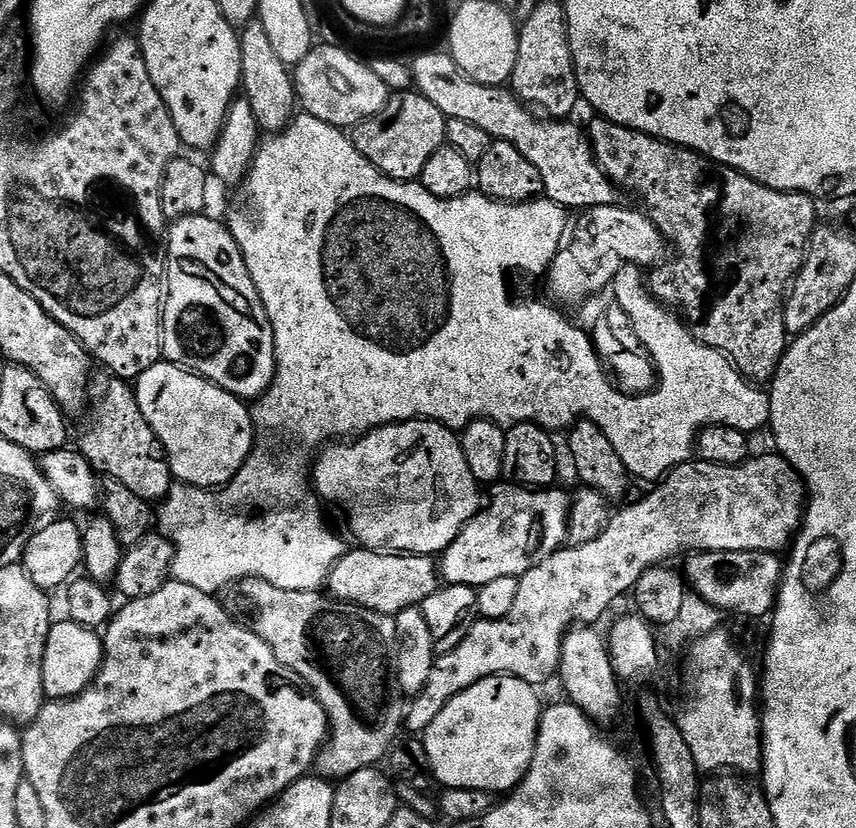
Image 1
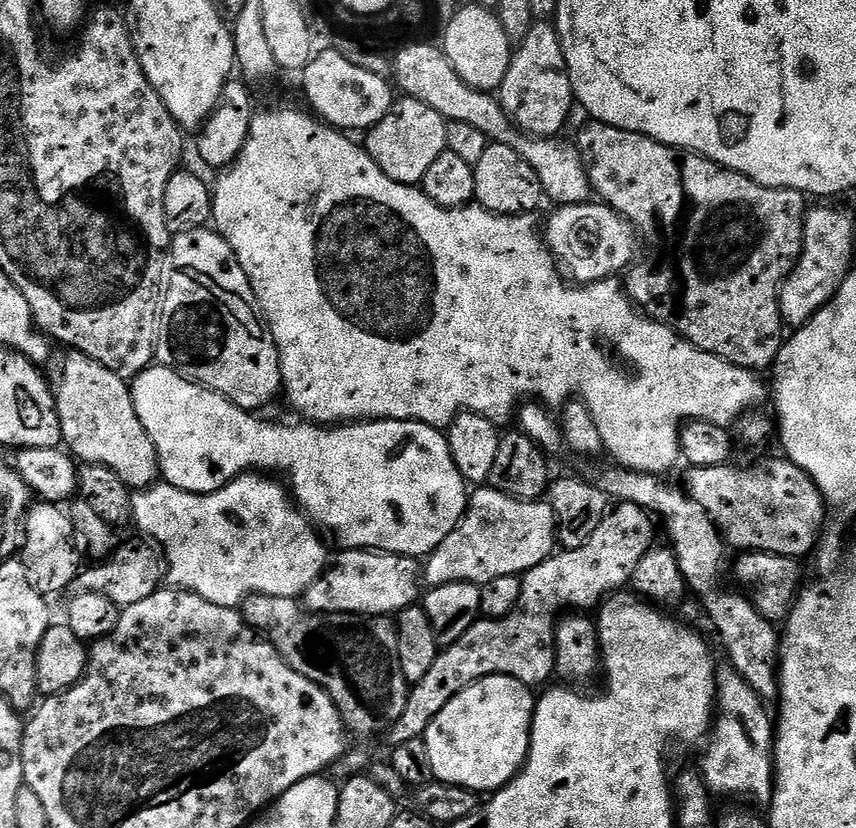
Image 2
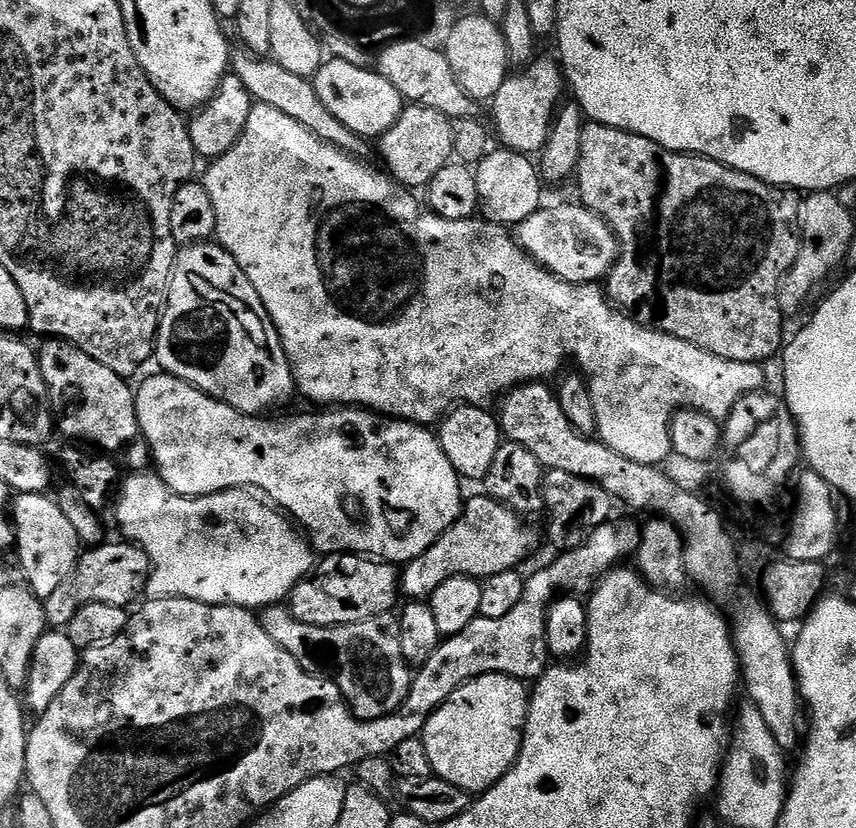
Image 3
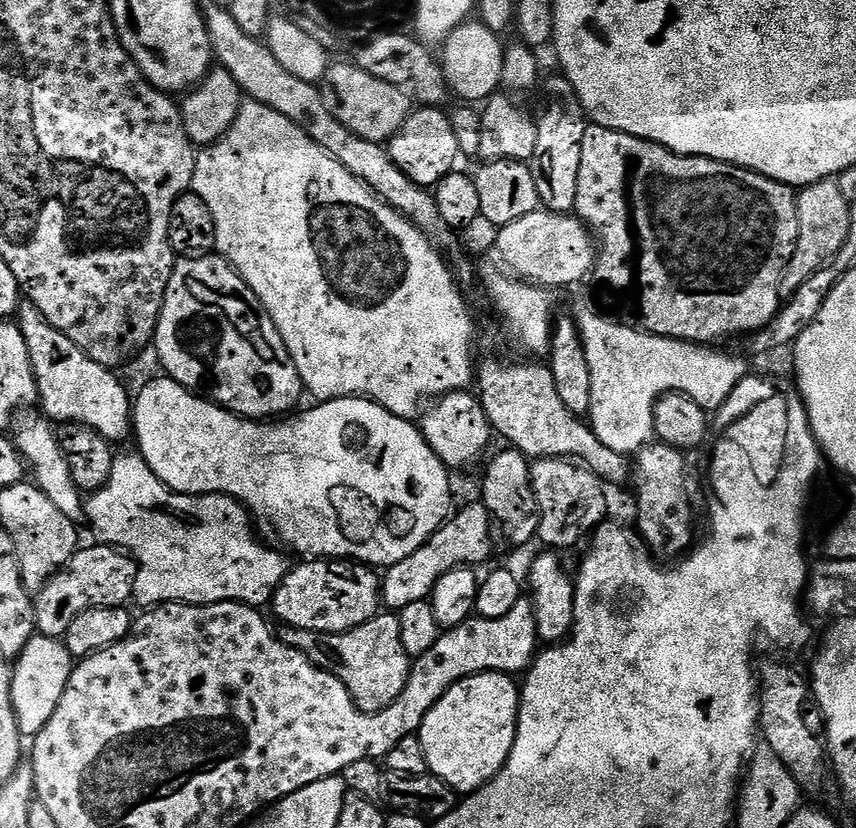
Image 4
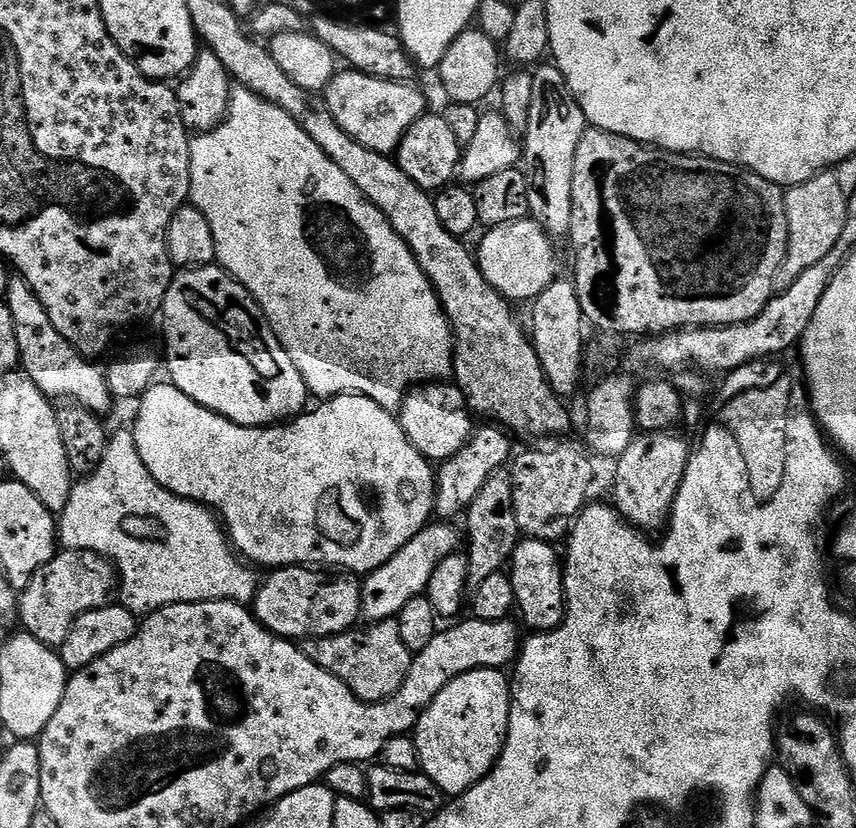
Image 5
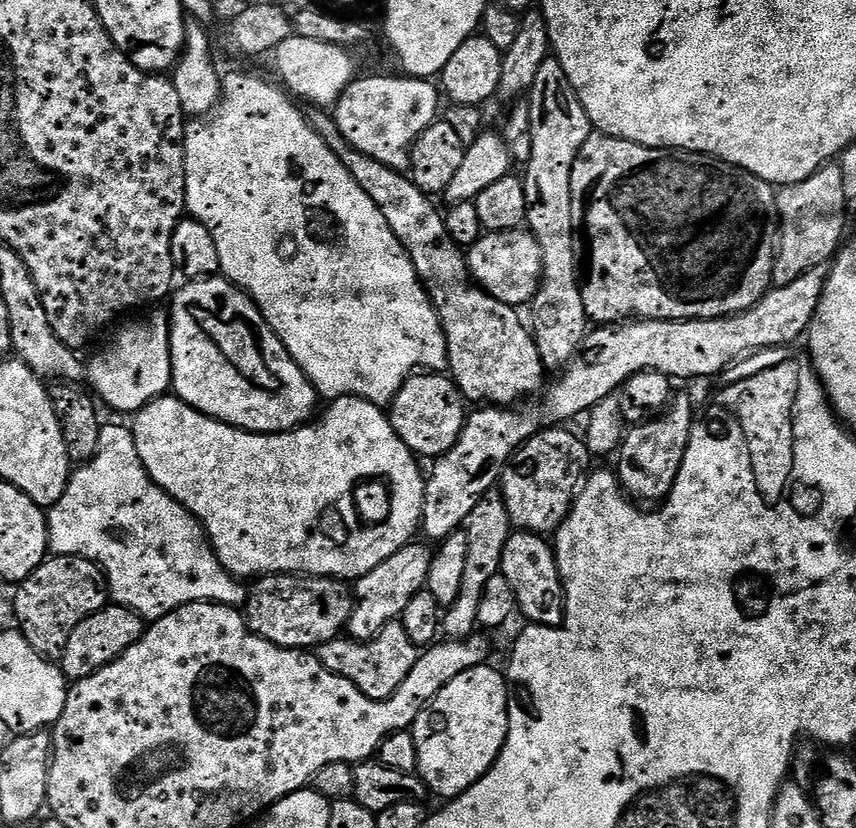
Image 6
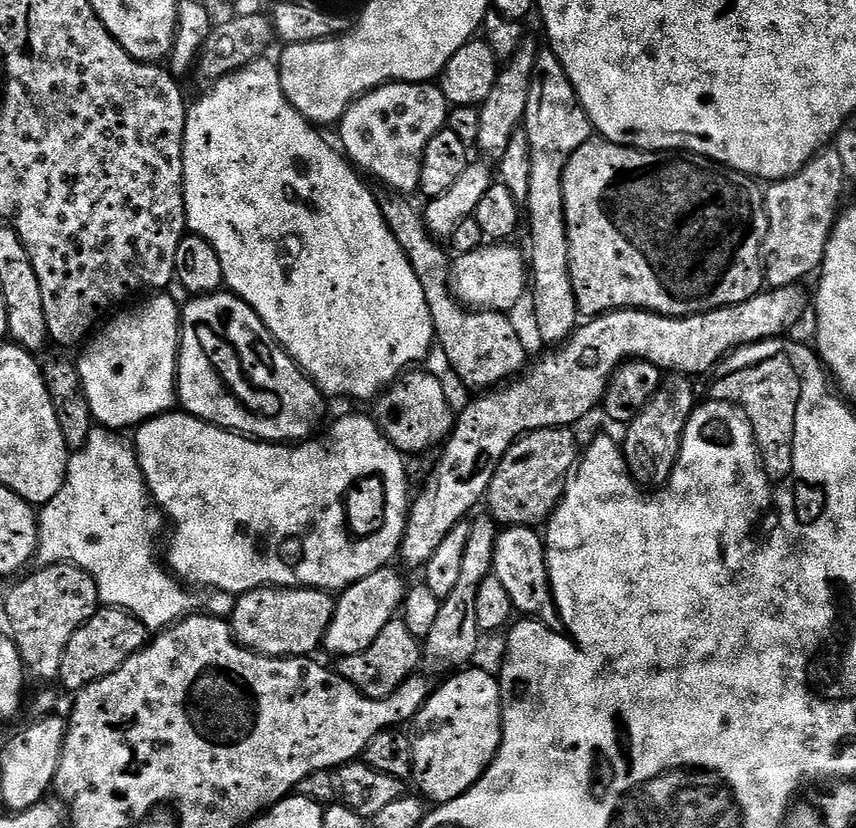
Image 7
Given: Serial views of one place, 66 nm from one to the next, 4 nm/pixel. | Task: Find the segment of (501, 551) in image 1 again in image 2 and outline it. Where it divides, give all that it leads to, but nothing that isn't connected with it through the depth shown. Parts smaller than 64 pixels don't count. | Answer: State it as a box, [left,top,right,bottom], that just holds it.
[422,486,557,588]

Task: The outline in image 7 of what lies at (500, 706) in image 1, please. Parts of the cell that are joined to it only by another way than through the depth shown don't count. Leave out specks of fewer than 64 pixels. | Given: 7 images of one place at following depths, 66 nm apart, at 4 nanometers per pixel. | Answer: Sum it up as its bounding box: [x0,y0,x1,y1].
[410,666,502,806]

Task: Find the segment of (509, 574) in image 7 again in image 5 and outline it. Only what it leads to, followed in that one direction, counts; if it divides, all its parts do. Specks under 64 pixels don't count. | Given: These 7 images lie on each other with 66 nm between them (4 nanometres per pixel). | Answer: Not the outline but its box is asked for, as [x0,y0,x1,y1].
[510,539,568,632]

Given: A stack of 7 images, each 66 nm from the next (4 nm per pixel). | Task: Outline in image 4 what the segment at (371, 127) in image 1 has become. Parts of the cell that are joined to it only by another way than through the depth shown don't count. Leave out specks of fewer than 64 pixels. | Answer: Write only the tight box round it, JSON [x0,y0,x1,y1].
[386,106,461,189]

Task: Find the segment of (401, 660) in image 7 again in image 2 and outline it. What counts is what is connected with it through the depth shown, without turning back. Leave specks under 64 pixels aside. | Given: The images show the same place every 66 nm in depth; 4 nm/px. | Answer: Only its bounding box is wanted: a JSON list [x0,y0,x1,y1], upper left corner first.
[242,596,410,737]

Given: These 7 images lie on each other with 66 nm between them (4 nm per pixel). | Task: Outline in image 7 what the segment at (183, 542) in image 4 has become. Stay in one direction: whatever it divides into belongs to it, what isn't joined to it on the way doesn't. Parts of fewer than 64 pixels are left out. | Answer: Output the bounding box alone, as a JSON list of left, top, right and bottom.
[35,427,236,630]

